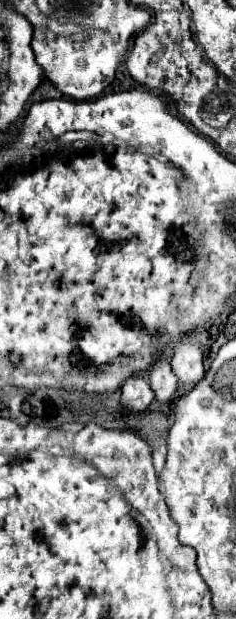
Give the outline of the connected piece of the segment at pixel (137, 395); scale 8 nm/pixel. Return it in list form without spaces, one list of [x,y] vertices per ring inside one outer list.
[[[136,373],[132,377],[126,379],[126,383],[122,385],[122,397],[120,397],[120,403],[124,409],[128,411],[144,411],[154,399],[154,391],[150,387],[150,383],[146,381],[144,375]]]

